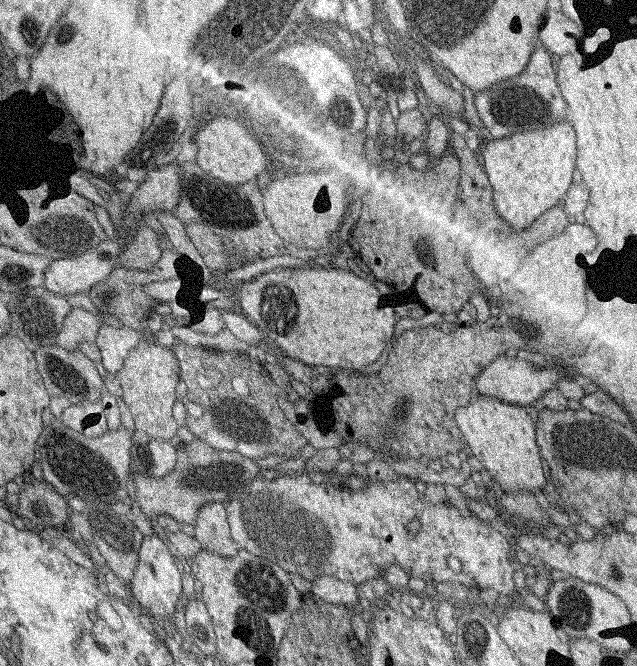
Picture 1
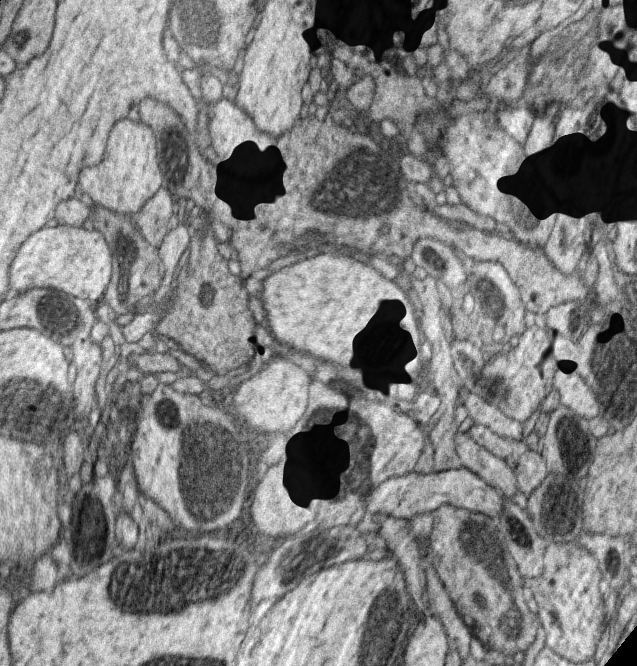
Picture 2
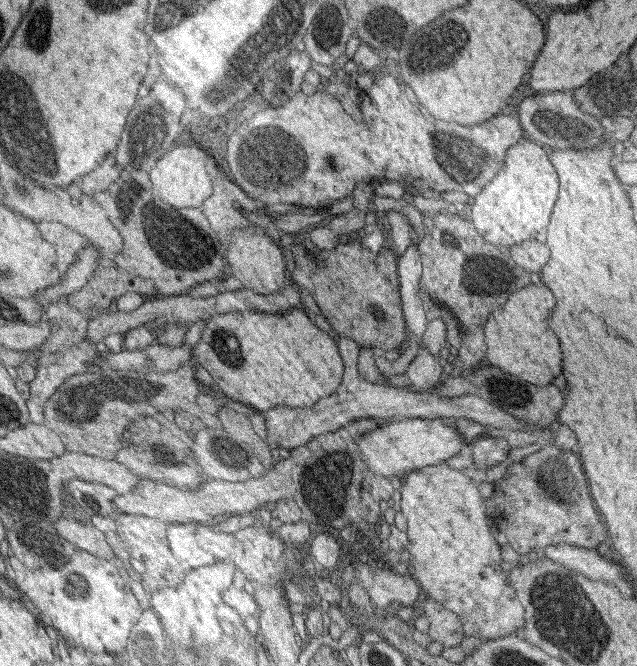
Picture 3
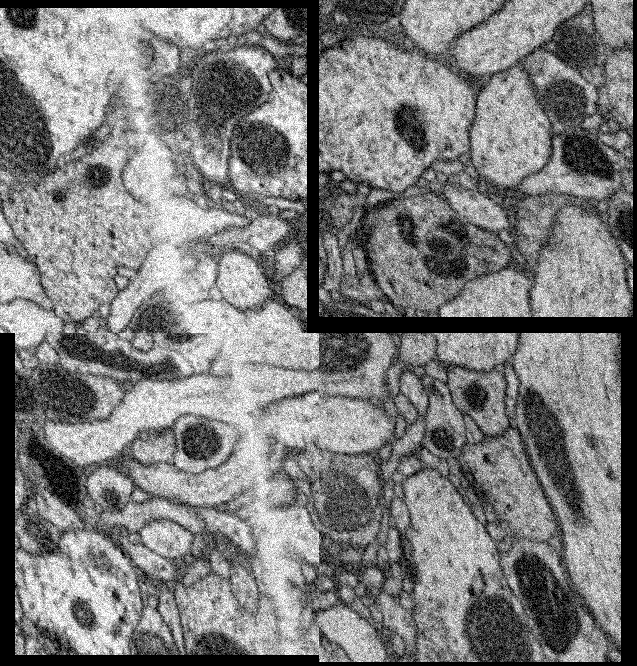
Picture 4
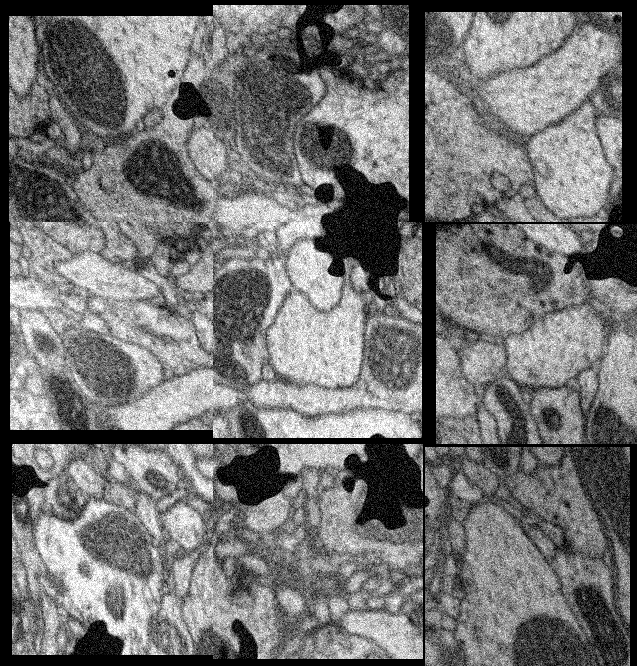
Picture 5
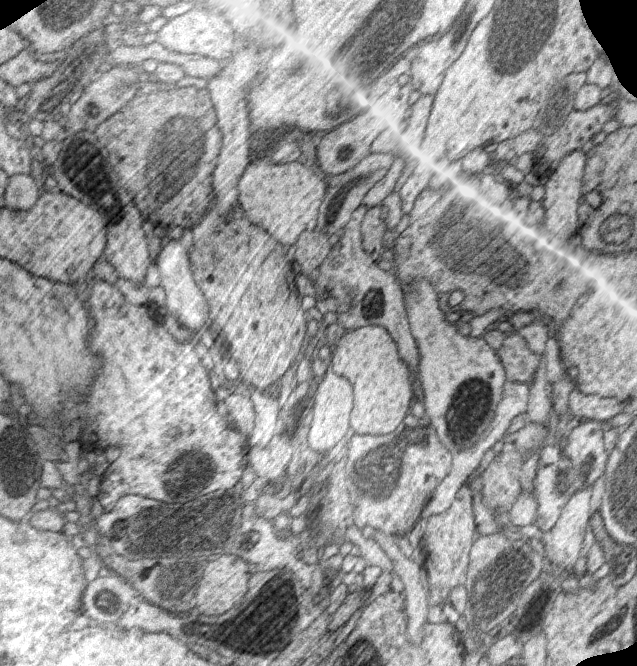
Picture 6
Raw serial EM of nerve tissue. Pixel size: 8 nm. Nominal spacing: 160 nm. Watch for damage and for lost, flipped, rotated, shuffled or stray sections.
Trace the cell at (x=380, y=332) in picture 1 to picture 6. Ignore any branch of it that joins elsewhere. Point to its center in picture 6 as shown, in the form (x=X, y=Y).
(x=383, y=390)

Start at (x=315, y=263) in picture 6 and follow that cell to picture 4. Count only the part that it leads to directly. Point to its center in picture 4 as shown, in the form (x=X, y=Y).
(x=417, y=349)

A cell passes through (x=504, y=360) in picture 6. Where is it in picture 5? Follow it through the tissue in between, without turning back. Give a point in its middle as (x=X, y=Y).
(x=266, y=511)

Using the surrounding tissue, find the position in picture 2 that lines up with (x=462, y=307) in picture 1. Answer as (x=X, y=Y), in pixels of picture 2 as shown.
(x=203, y=227)

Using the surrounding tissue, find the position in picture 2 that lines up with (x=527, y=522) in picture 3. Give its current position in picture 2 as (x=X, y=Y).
(x=235, y=7)

